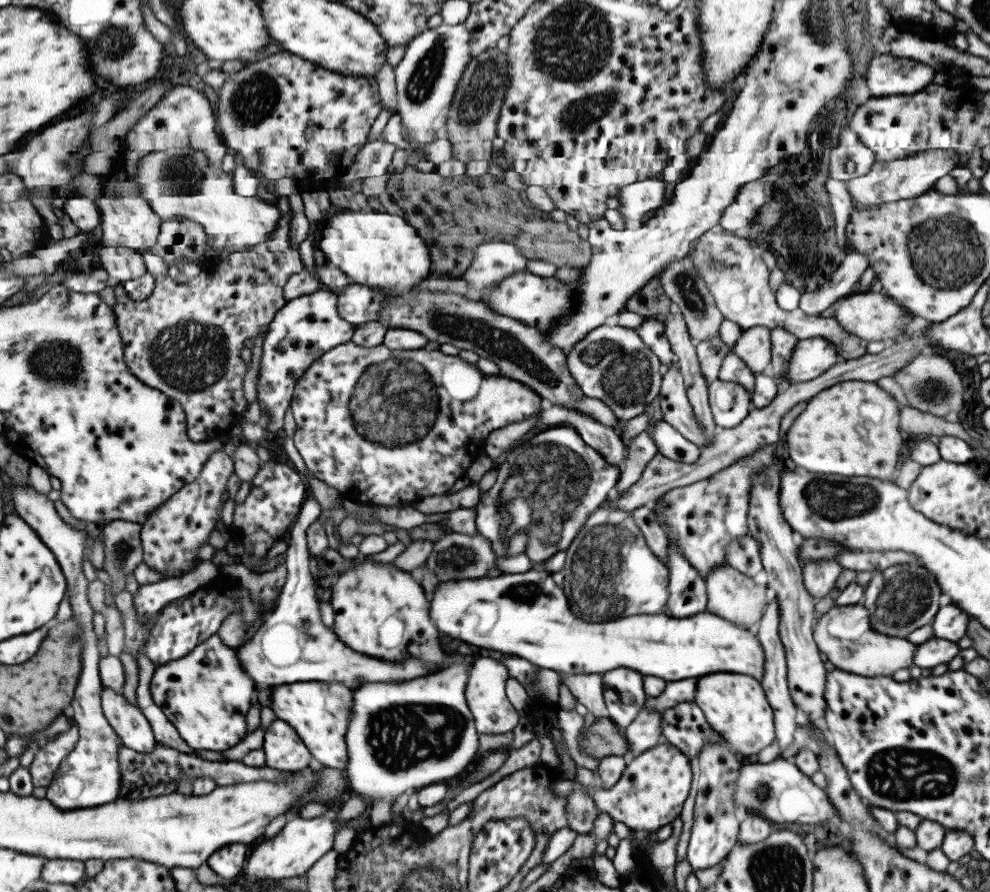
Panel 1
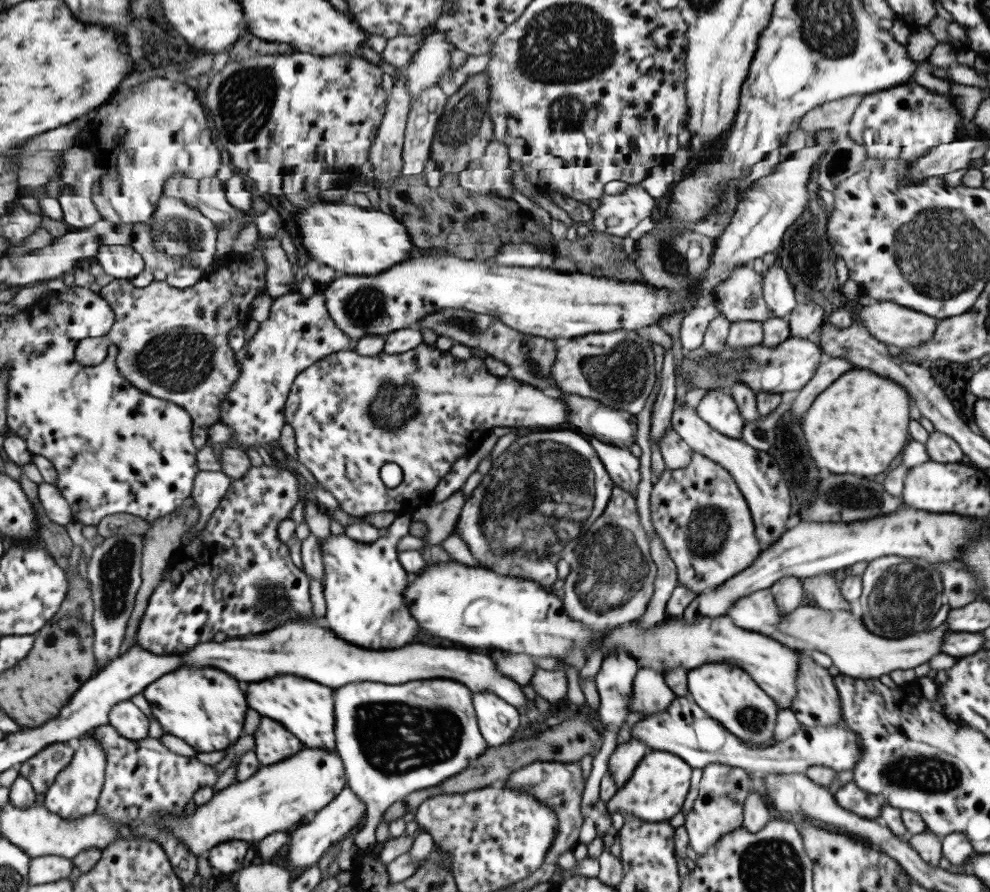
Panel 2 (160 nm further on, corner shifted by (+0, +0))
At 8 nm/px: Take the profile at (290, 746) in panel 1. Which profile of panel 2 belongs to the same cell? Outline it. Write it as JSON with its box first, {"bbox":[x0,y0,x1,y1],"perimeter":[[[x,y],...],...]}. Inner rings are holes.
{"bbox":[253,716,303,766],"perimeter":[[[260,716],[257,729],[253,733],[254,746],[260,766],[269,766],[295,754],[303,744],[298,741],[280,722]]]}

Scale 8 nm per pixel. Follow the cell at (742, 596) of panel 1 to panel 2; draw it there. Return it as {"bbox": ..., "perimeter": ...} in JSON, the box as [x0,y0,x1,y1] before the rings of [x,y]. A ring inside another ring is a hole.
{"bbox":[726,589,949,680],"perimeter":[[[761,589],[740,596],[726,614],[735,626],[751,630],[775,639],[790,649],[806,651],[819,650],[833,662],[838,672],[859,680],[878,679],[891,670],[916,669],[924,666],[939,653],[942,636],[949,633],[946,622],[935,625],[932,629],[916,632],[911,636],[898,639],[881,638],[864,628],[858,612],[838,610],[827,614],[813,606],[798,606],[790,613],[780,615],[769,589]]]}

